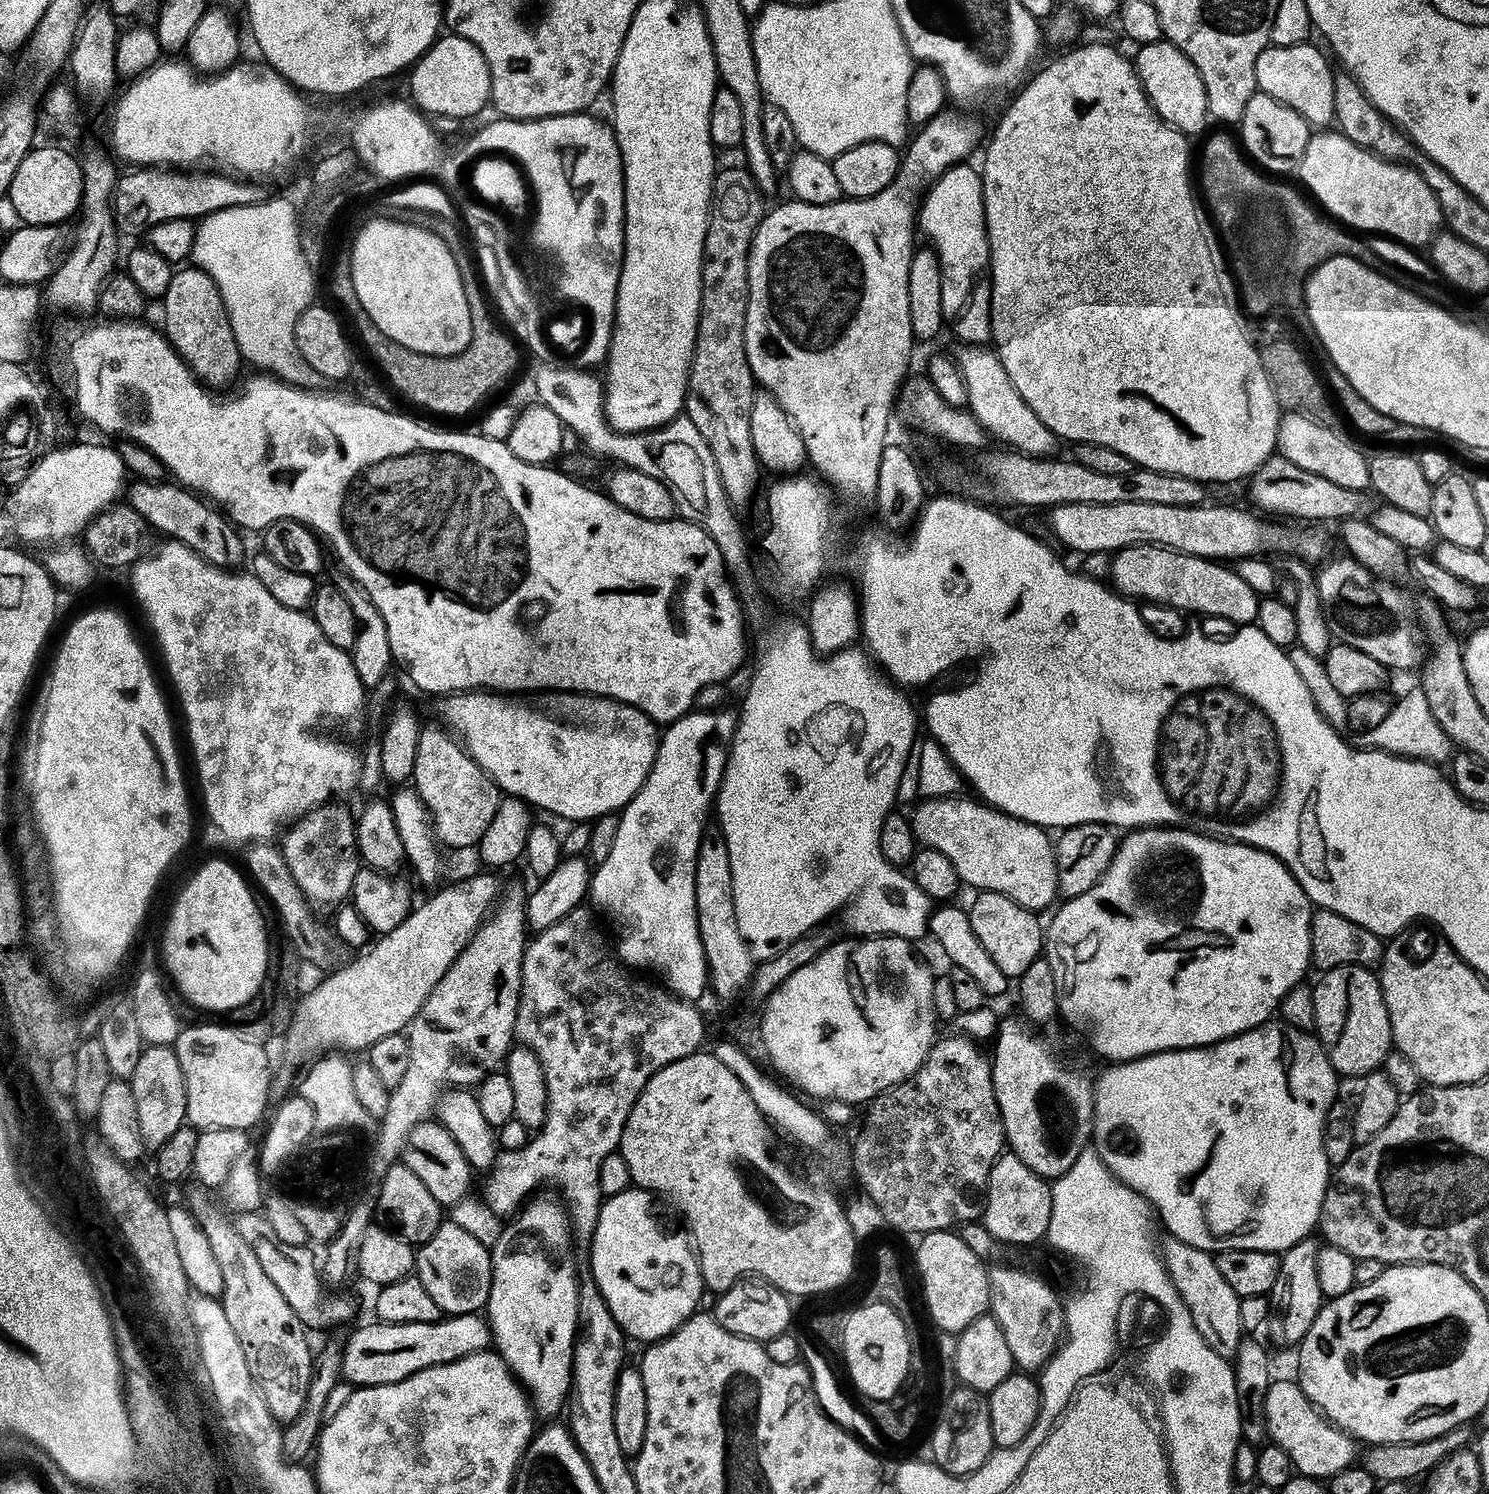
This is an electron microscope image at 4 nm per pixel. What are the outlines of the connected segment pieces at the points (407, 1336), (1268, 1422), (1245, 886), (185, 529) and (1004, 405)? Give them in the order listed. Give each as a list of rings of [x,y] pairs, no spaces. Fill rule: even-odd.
[[[474,1312],[448,1316],[435,1322],[371,1323],[358,1329],[342,1344],[340,1371],[343,1379],[352,1386],[397,1384],[418,1370],[485,1351],[490,1344],[488,1321],[483,1315]]]
[[[1273,1379],[1264,1398],[1264,1418],[1267,1439],[1282,1446],[1290,1454],[1293,1469],[1301,1476],[1327,1478],[1357,1463],[1357,1441],[1348,1433],[1331,1424],[1327,1418],[1306,1398],[1295,1379]]]
[[[1149,826],[1147,828],[1133,828],[1127,833],[1128,836],[1119,841],[1116,845],[1116,853],[1110,862],[1110,866],[1106,870],[1106,874],[1102,874],[1102,878],[1094,886],[1090,886],[1090,890],[1086,890],[1086,894],[1078,894],[1071,898],[1065,899],[1059,905],[1060,912],[1053,911],[1051,913],[1052,921],[1046,924],[1046,959],[1050,962],[1050,966],[1054,970],[1054,982],[1056,983],[1056,994],[1058,997],[1058,1012],[1068,1024],[1073,1024],[1078,1031],[1084,1032],[1086,1039],[1092,1043],[1092,1048],[1100,1056],[1105,1056],[1108,1062],[1123,1062],[1125,1060],[1137,1060],[1139,1056],[1152,1056],[1156,1052],[1173,1052],[1175,1048],[1205,1048],[1208,1044],[1216,1044],[1220,1040],[1225,1040],[1231,1036],[1242,1034],[1251,1028],[1257,1028],[1259,1024],[1269,1023],[1279,1013],[1282,998],[1286,998],[1286,994],[1294,985],[1301,983],[1305,979],[1304,976],[1310,969],[1312,964],[1312,947],[1310,946],[1310,922],[1314,905],[1308,899],[1306,893],[1302,890],[1302,886],[1292,877],[1292,872],[1280,861],[1277,856],[1270,854],[1261,848],[1255,848],[1249,844],[1242,844],[1235,840],[1227,838],[1217,838],[1209,836],[1202,832],[1197,832],[1190,828],[1182,828],[1179,826]]]
[[[137,479],[133,488],[131,485],[127,489],[127,503],[142,516],[149,529],[157,528],[162,534],[161,537],[182,542],[187,548],[194,550],[194,554],[198,554],[217,568],[235,569],[239,565],[236,563],[244,556],[244,544],[240,541],[241,533],[233,527],[229,517],[197,493],[179,483],[168,483]]]
[[[979,344],[957,345],[953,351],[953,359],[959,366],[963,381],[966,382],[967,407],[977,418],[993,439],[1000,439],[1013,451],[1028,456],[1051,455],[1058,438],[1044,422],[1030,409],[1030,406],[1018,394],[1017,387],[1010,381],[1006,368],[1002,366],[999,356],[989,347]]]

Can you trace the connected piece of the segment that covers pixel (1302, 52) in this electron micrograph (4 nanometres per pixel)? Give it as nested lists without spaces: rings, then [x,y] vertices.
[[[1309,42],[1298,46],[1269,46],[1258,54],[1256,86],[1259,91],[1278,98],[1286,106],[1298,110],[1310,126],[1328,126],[1335,114],[1334,92],[1337,77],[1328,60]]]

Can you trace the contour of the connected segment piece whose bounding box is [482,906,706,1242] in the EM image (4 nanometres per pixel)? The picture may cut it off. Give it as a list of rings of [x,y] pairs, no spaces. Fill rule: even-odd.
[[[588,906],[576,908],[566,914],[566,918],[554,922],[554,926],[527,941],[515,1039],[542,1062],[548,1086],[548,1118],[544,1127],[531,1137],[528,1147],[519,1148],[517,1152],[505,1151],[499,1157],[491,1169],[488,1189],[482,1193],[497,1216],[508,1218],[533,1195],[531,1192],[539,1184],[560,1184],[574,1225],[575,1239],[584,1242],[591,1241],[601,1217],[604,1163],[619,1149],[624,1127],[642,1090],[654,1074],[672,1062],[678,1062],[678,1058],[701,1051],[706,1043],[701,1028],[680,1016],[684,1000],[667,987],[659,983],[647,984],[636,977],[639,975],[629,971],[618,959],[613,945],[611,948],[604,941],[591,911],[593,909]]]

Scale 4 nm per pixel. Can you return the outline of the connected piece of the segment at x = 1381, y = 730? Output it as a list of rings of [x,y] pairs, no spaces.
[[[1413,686],[1400,701],[1393,703],[1388,709],[1386,718],[1378,722],[1378,726],[1369,732],[1361,732],[1358,744],[1364,750],[1389,752],[1391,756],[1408,756],[1412,760],[1424,760],[1428,764],[1443,765],[1453,755],[1452,739],[1438,726],[1438,718],[1434,718],[1430,710],[1430,702],[1426,700],[1423,688]]]

